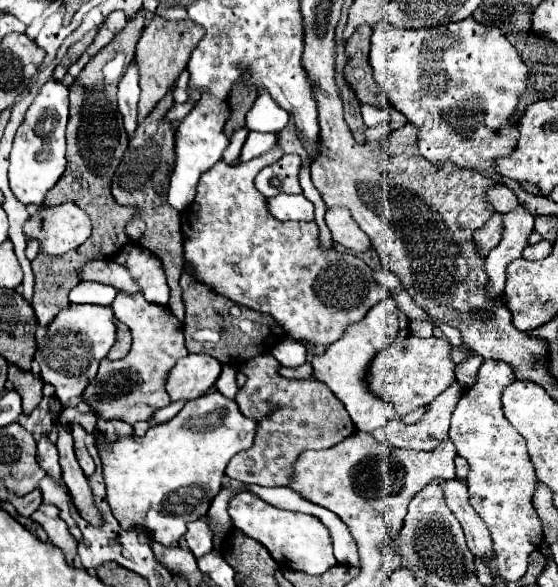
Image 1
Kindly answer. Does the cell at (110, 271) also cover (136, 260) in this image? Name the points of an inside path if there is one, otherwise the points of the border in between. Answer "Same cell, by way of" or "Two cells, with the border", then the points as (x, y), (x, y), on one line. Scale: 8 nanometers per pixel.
Two cells, with the border (114, 261), (117, 262), (117, 264), (124, 265), (124, 267), (129, 271), (129, 274), (132, 277), (134, 277), (137, 286), (140, 288), (140, 293)

